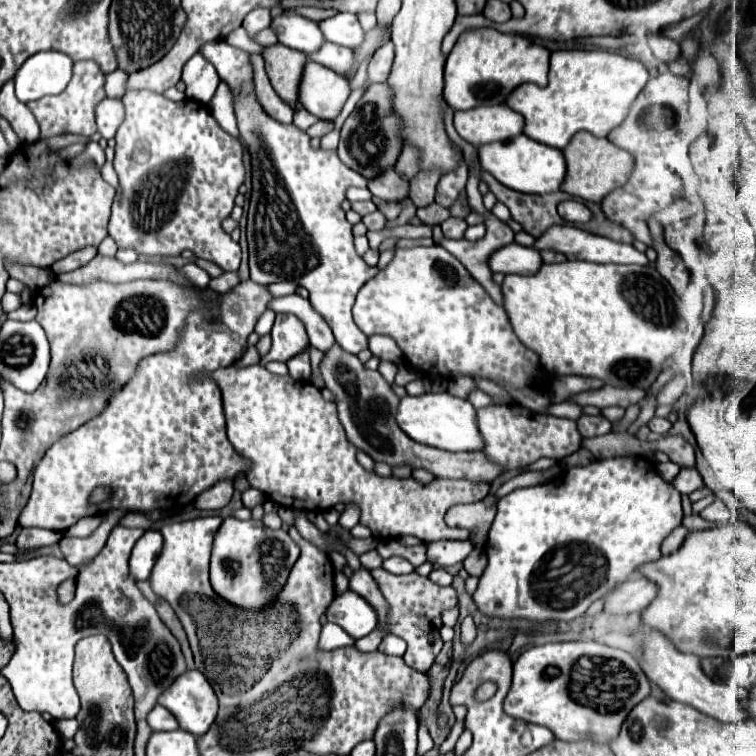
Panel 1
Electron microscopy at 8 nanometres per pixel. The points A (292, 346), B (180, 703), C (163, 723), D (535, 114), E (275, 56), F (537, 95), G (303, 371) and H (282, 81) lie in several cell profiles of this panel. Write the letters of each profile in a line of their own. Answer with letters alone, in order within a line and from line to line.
A
B
C
D F
E H
G

